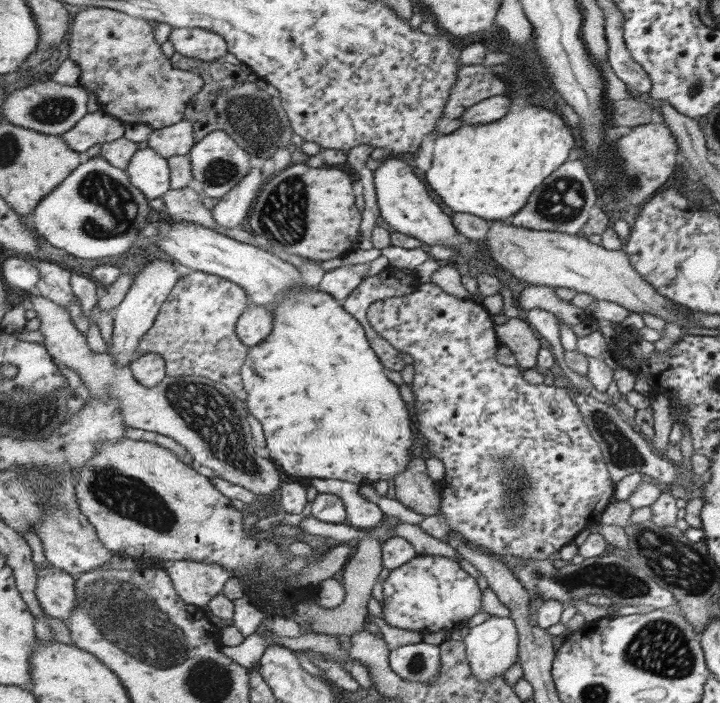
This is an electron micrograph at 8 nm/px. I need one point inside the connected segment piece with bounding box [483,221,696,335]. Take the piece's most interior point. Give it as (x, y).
(545, 258)

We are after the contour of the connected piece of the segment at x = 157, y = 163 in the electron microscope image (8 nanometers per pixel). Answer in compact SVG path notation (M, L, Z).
M150 147L139 150L131 158L127 172L133 186L147 194L149 200L162 199L172 188L172 168L169 167L169 160Z

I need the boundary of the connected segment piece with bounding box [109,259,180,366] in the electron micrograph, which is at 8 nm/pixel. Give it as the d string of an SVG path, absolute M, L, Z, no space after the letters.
M161 259L147 264L141 274L136 276L124 299L114 309L113 313L114 329L111 336L112 346L109 354L116 360L118 365L131 366L133 356L139 354L140 342L143 341L147 332L152 329L161 307L168 300L173 288L177 286L177 282L180 282L177 268L171 262Z

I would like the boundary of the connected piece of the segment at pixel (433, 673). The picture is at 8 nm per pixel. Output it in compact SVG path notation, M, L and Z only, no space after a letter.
M407 644L391 651L390 665L407 682L433 684L441 678L441 646Z

